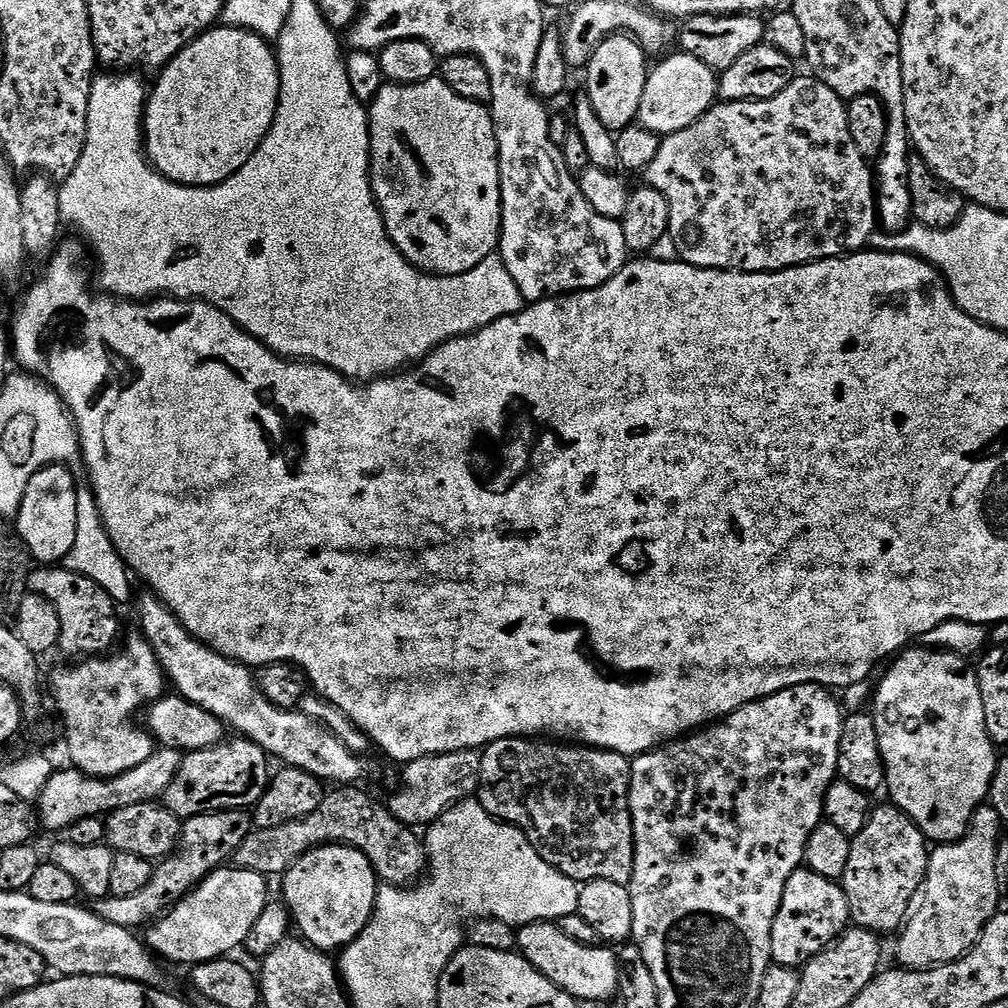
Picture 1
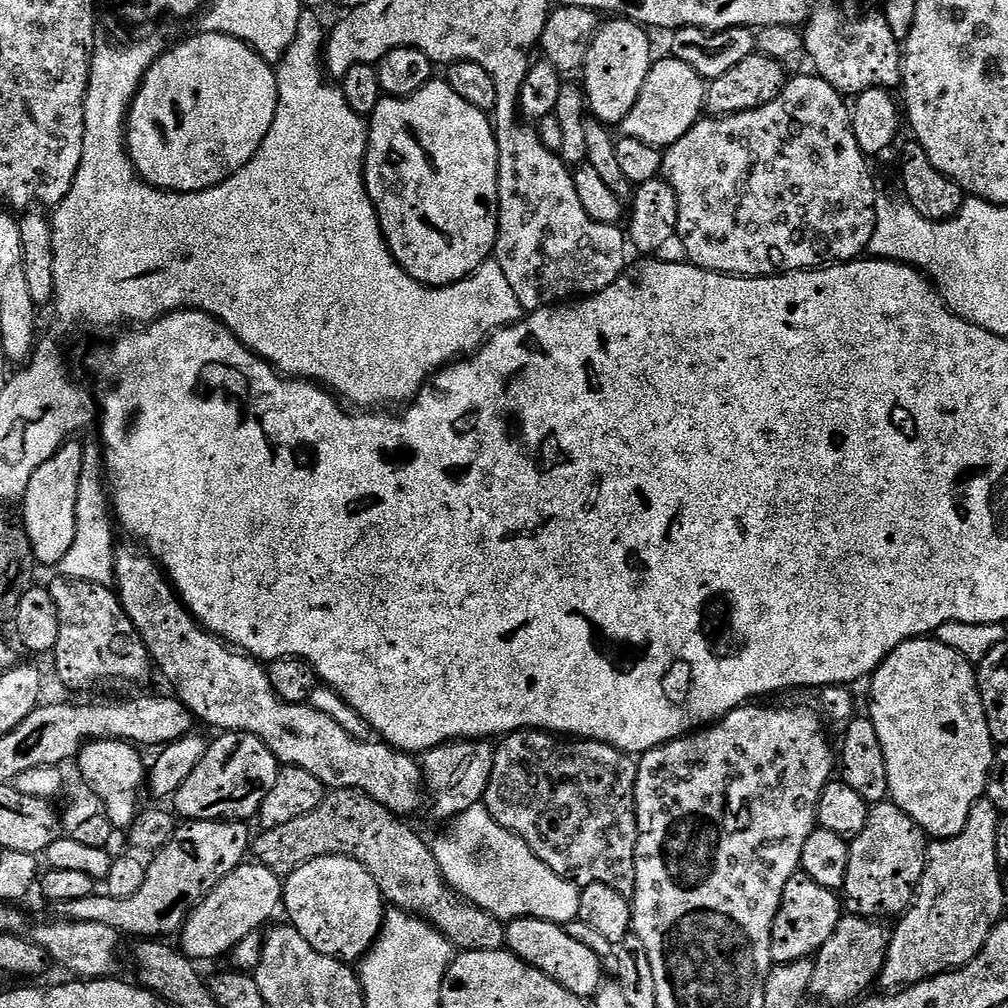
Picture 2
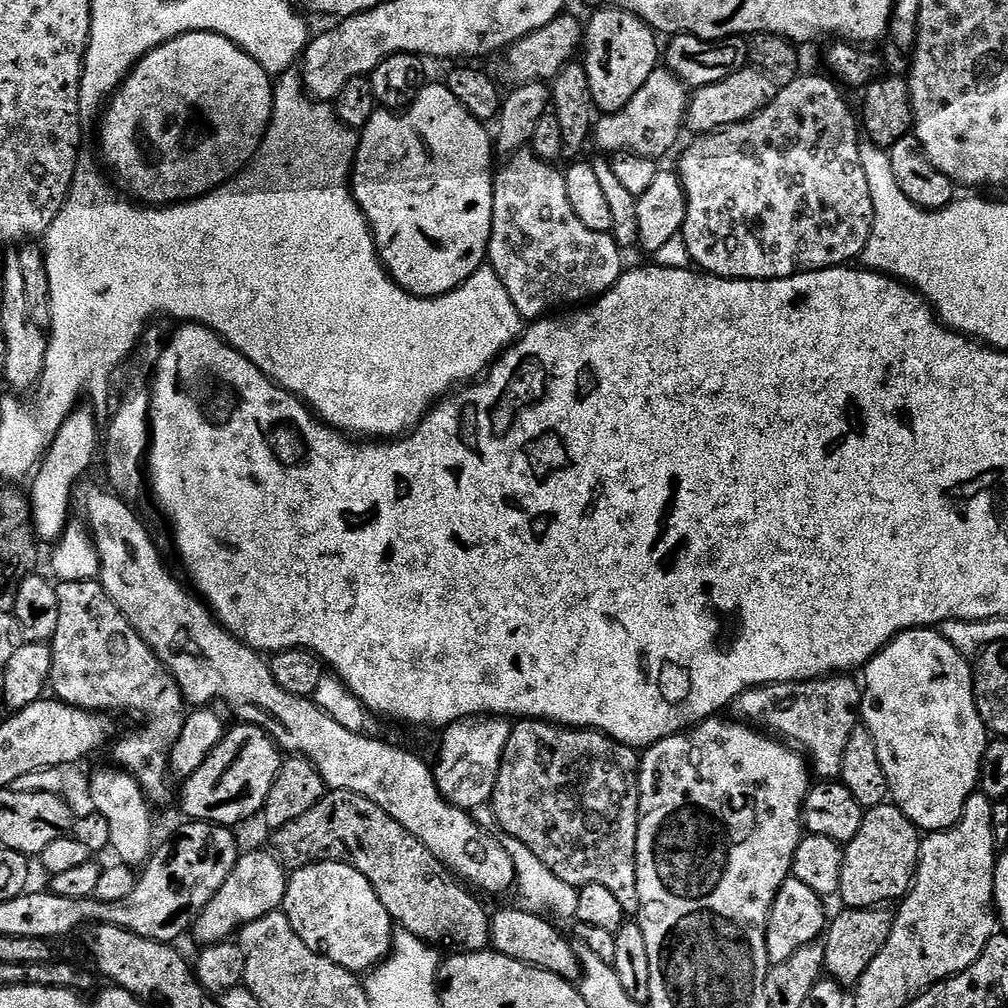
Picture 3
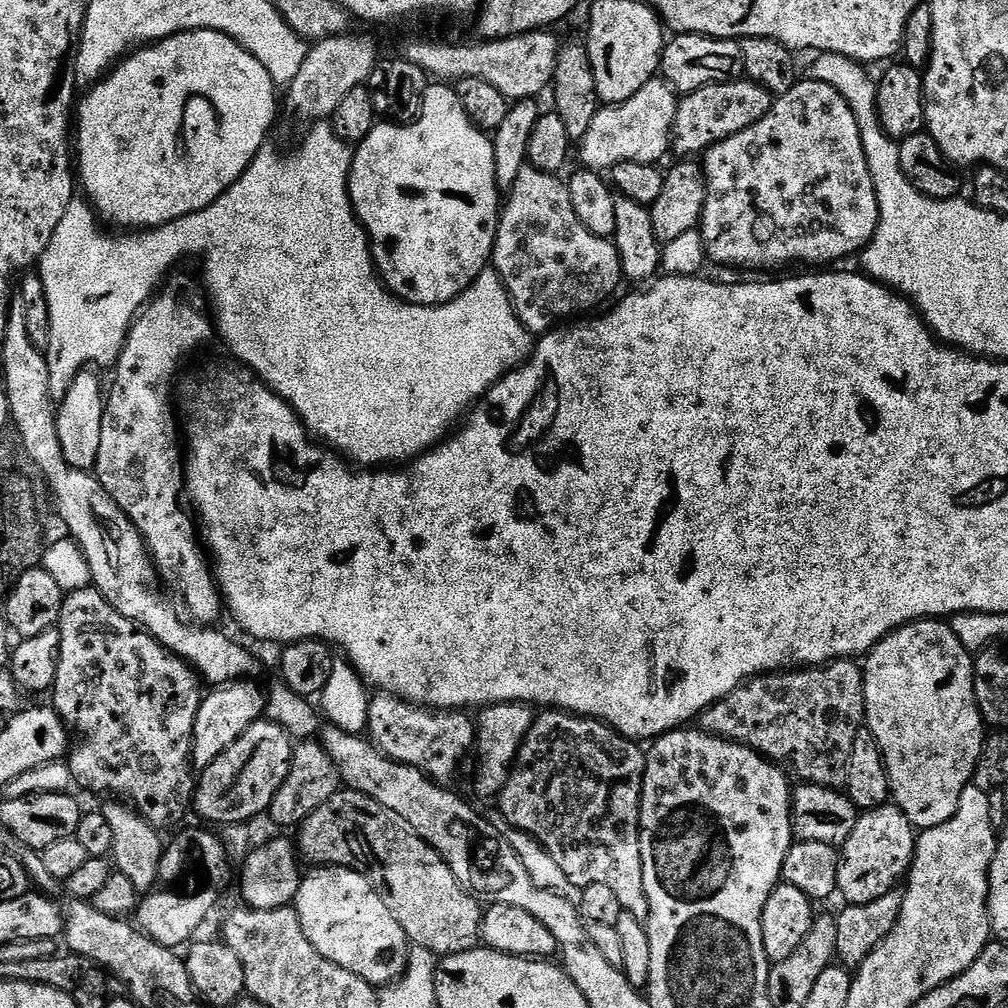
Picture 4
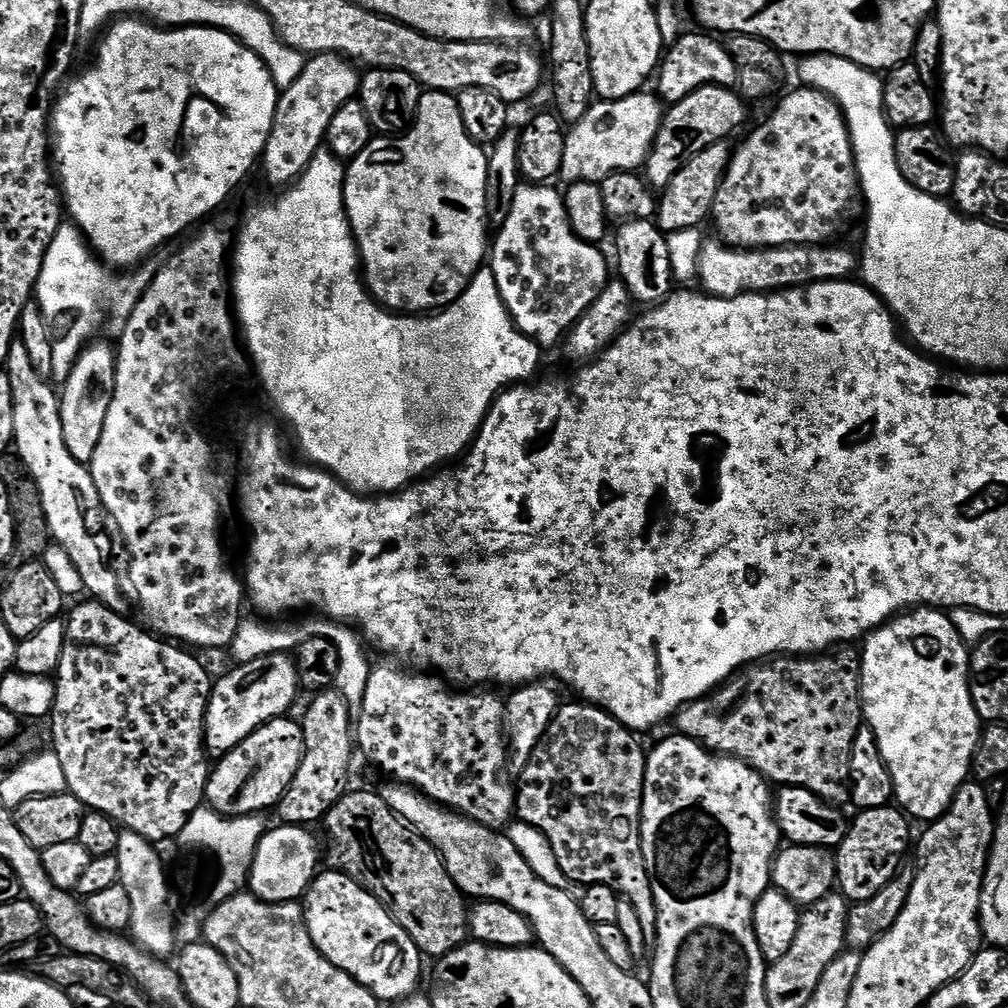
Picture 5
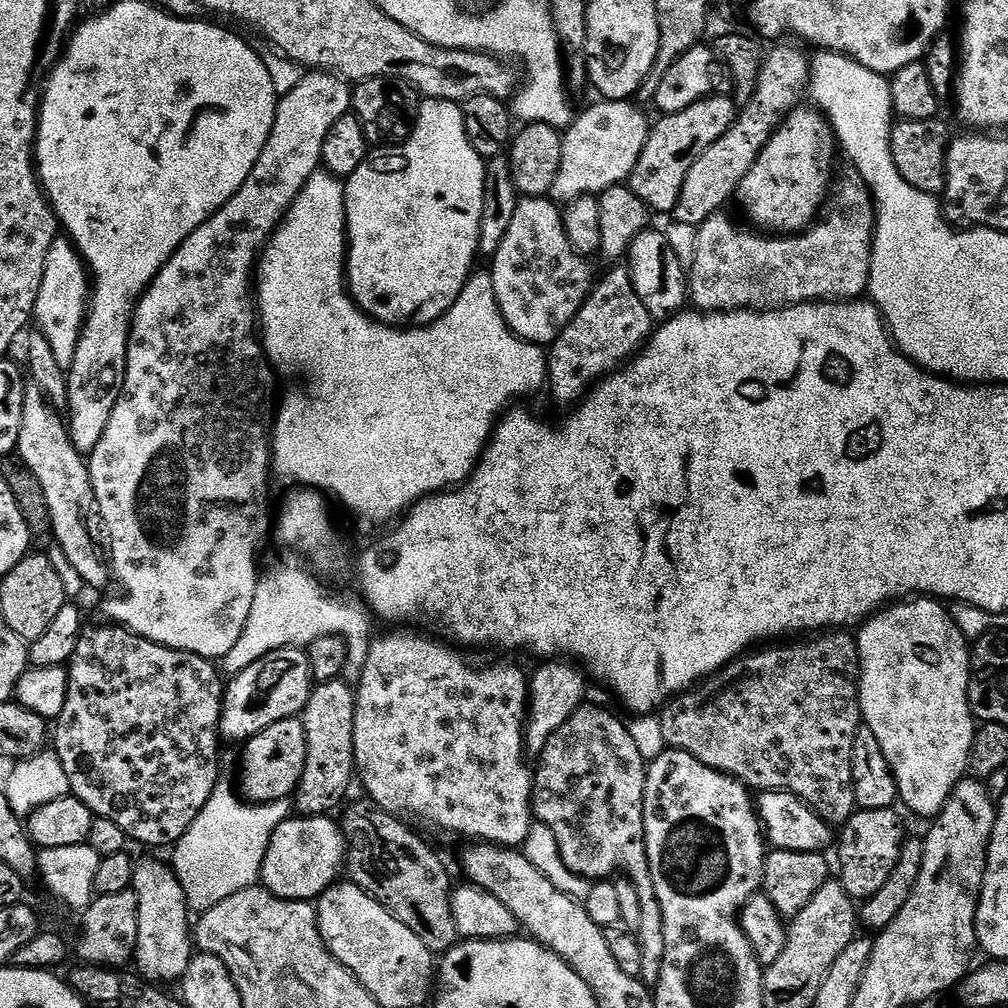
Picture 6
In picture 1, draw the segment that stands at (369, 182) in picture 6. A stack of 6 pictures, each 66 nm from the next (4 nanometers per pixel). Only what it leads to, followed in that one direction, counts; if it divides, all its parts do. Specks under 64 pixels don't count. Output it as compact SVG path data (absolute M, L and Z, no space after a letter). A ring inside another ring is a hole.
M433 78L427 80L424 84L394 84L385 83L380 89L375 100L370 105L370 171L372 174L372 192L376 196L376 204L380 207L380 213L384 215L384 225L388 231L388 237L394 242L397 250L413 264L415 268L419 268L425 274L435 274L438 276L461 276L466 270L474 270L474 266L478 266L487 256L493 255L500 246L500 151L496 145L496 128L492 125L492 113L483 103L475 100L467 100L462 98L449 86L445 80Z

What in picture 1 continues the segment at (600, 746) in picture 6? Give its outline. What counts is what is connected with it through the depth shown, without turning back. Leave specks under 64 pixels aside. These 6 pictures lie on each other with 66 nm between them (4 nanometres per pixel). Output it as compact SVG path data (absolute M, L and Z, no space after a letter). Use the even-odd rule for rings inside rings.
M510 736L483 749L480 784L475 799L496 820L513 824L526 834L538 854L566 878L577 882L613 880L629 885L634 874L634 830L630 814L632 760L605 748L549 742L544 738Z

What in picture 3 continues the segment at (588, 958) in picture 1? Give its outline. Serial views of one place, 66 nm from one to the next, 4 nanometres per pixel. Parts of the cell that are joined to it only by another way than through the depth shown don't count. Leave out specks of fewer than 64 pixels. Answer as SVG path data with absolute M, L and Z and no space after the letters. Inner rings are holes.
M527 907L504 908L492 916L492 943L495 951L506 958L514 958L523 964L546 970L550 974L558 974L564 980L579 981L582 976L582 965L577 949L572 949L573 941L563 936L551 919L537 914Z

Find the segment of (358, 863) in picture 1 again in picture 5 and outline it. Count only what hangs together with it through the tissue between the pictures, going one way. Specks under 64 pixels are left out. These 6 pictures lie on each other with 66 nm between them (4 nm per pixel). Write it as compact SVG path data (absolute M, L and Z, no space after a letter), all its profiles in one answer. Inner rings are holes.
M343 870L327 871L317 875L302 897L306 930L310 930L314 946L318 946L324 957L338 966L338 970L346 970L350 978L366 986L377 1000L407 1000L419 989L416 987L420 984L420 971L425 963L420 948L410 934L398 926L378 897L367 892Z

